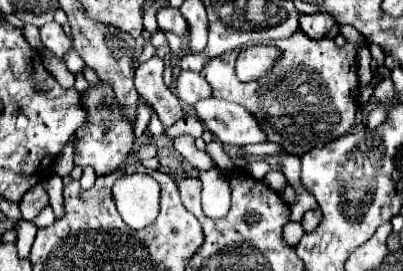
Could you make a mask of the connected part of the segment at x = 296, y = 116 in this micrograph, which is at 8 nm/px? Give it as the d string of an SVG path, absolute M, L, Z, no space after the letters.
M302 38L302 40L304 40L302 44L294 44L298 48L294 48L294 52L292 52L292 74L276 68L276 70L268 72L260 82L240 82L234 72L234 58L240 54L240 50L230 50L228 54L222 54L220 58L210 58L204 64L204 70L200 72L206 78L206 82L212 86L212 96L240 104L248 112L252 112L256 118L266 118L266 114L268 114L268 116L274 116L280 120L280 116L282 116L282 136L266 136L268 142L276 142L282 148L320 148L320 146L326 146L328 142L344 136L352 128L354 114L358 108L356 106L356 98L360 92L360 82L358 82L358 74L356 74L358 46L356 44L352 46L352 42L346 42L340 48L336 44L330 44L330 38L324 38L318 42L314 42L310 38Z

